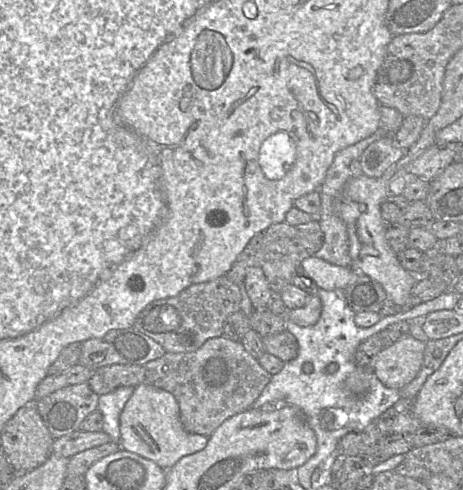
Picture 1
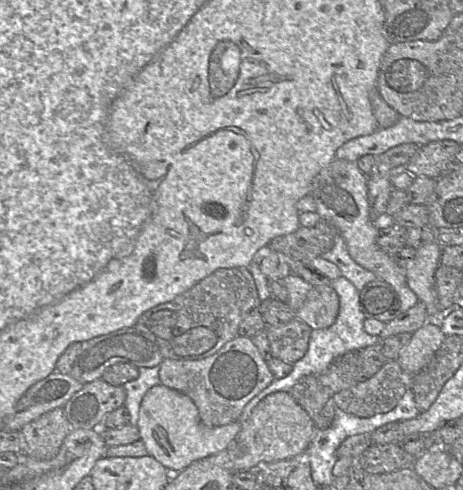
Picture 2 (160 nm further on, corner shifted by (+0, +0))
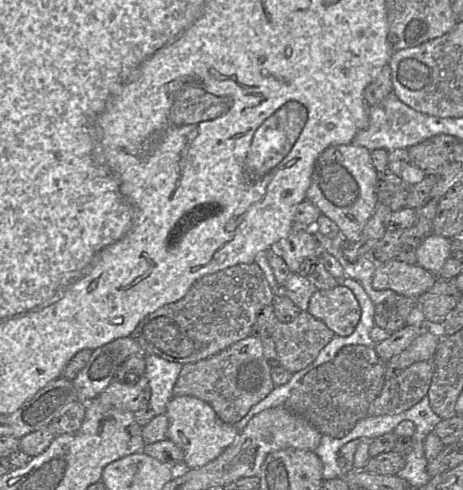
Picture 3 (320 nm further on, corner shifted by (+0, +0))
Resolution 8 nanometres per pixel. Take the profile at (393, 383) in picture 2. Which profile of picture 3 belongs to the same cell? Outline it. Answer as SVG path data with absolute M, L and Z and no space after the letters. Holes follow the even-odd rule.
M432 360L418 361L396 377L385 380L381 392L370 404L367 416L394 415L410 409L427 395L433 373Z

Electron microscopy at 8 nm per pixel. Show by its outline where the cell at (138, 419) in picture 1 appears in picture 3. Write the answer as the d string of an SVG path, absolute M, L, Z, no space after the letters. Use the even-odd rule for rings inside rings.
M193 396L172 397L167 404L166 415L169 420L167 439L182 448L182 467L186 469L198 468L212 461L239 434L234 425L222 422L209 404Z

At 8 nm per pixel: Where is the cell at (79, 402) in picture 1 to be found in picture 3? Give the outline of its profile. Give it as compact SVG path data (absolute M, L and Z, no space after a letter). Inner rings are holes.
M143 376L135 383L114 380L97 397L116 409L136 412L149 405L150 394L148 381Z

